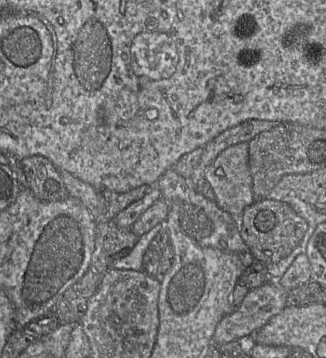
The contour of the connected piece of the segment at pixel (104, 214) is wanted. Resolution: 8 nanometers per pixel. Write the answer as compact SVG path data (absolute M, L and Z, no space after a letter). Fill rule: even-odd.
M59 169L59 173L69 196L78 199L97 223L113 220L120 211L143 198L150 188L149 185L141 185L123 193L98 191L66 170Z

